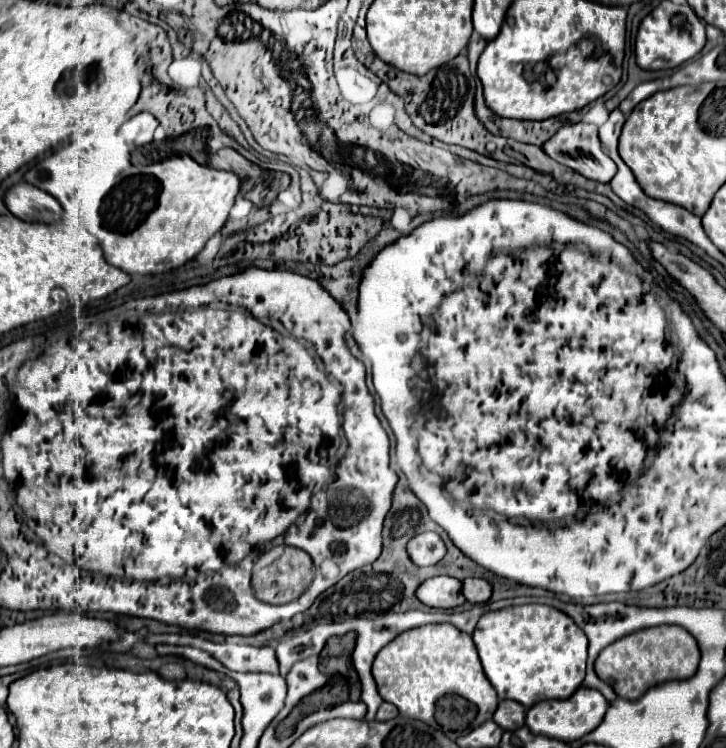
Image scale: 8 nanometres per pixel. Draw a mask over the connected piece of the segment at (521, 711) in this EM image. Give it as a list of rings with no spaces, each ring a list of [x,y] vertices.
[[[500,701],[496,713],[494,713],[494,723],[500,725],[502,729],[520,729],[526,719],[526,709],[518,701]]]

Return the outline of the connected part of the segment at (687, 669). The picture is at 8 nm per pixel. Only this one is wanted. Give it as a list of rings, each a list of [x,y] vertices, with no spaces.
[[[660,625],[634,631],[608,645],[596,659],[596,675],[606,681],[618,697],[634,701],[658,683],[692,677],[698,669],[698,663],[700,649],[696,645],[696,639],[678,625]]]

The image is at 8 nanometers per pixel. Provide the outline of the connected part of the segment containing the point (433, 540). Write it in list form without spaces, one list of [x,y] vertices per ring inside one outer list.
[[[420,533],[408,541],[408,557],[414,565],[434,565],[446,555],[446,547],[436,533]]]

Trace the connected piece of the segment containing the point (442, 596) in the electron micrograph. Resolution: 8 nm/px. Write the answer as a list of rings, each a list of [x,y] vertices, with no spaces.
[[[432,577],[426,579],[418,589],[416,597],[434,609],[452,609],[462,605],[466,599],[460,591],[460,581],[454,577]]]

